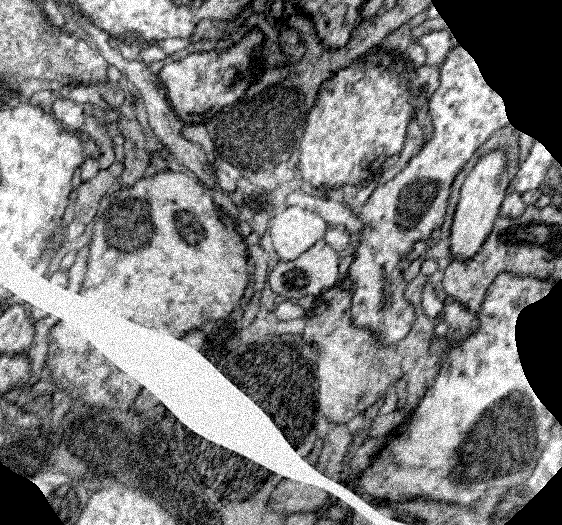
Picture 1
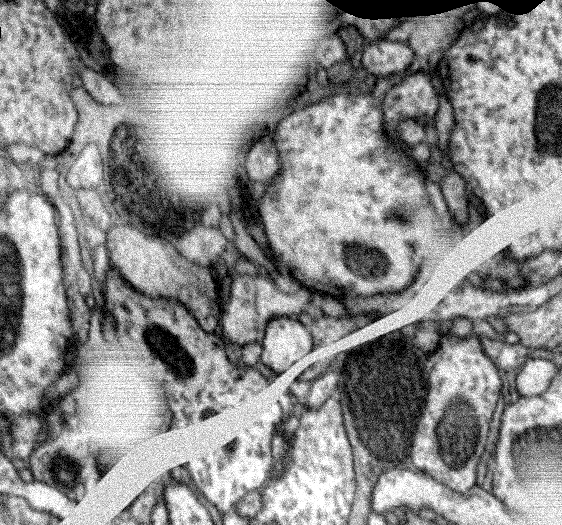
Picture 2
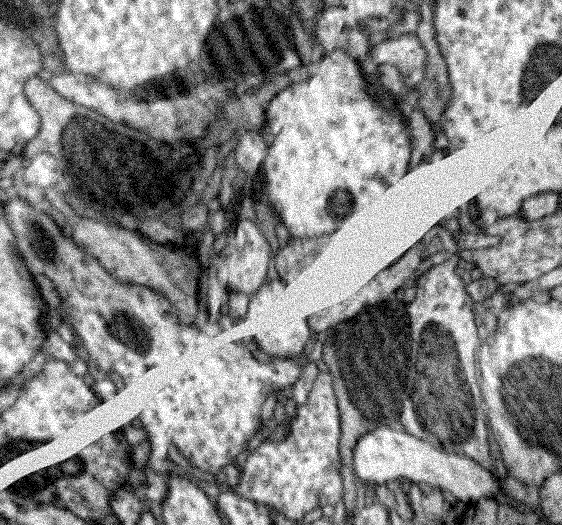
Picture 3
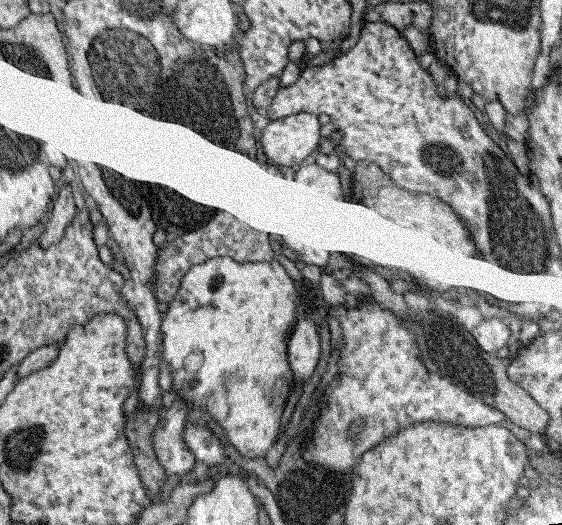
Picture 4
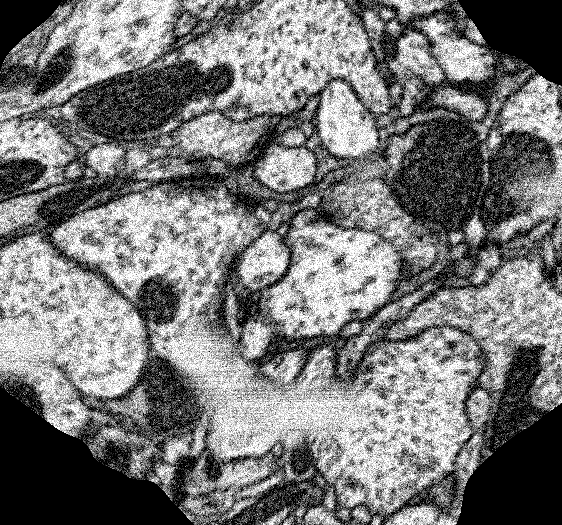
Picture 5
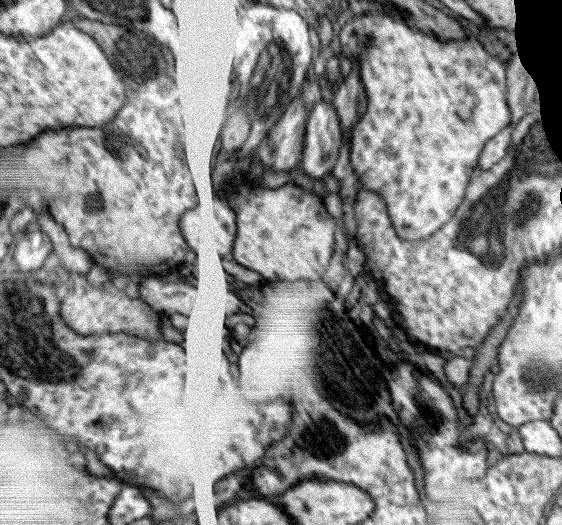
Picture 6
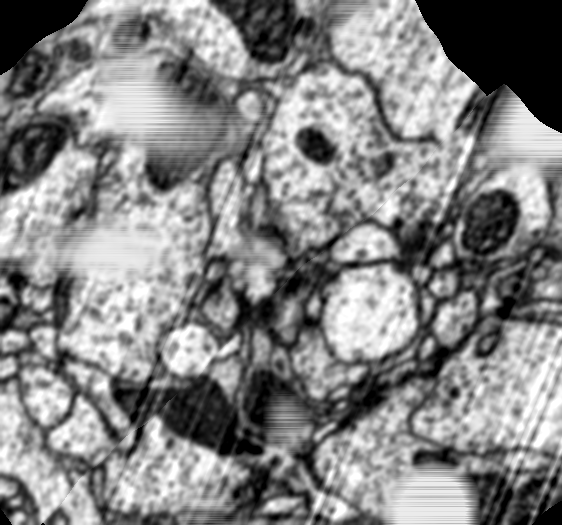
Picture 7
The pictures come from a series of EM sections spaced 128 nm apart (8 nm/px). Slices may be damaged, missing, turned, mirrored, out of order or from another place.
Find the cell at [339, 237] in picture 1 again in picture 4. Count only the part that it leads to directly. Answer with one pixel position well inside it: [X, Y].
[330, 162]

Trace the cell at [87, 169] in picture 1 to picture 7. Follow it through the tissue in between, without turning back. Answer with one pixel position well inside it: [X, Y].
[525, 461]

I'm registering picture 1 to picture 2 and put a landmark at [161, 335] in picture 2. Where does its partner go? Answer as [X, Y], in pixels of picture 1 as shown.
[373, 314]

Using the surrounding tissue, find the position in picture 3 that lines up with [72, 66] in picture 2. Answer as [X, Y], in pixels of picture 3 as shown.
[28, 68]

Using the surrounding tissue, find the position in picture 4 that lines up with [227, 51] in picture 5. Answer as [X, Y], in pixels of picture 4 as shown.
[449, 137]

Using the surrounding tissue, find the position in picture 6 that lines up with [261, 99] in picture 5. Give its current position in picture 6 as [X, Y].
[133, 359]

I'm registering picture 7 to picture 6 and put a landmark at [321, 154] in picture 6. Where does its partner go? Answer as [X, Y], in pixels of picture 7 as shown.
[458, 311]

